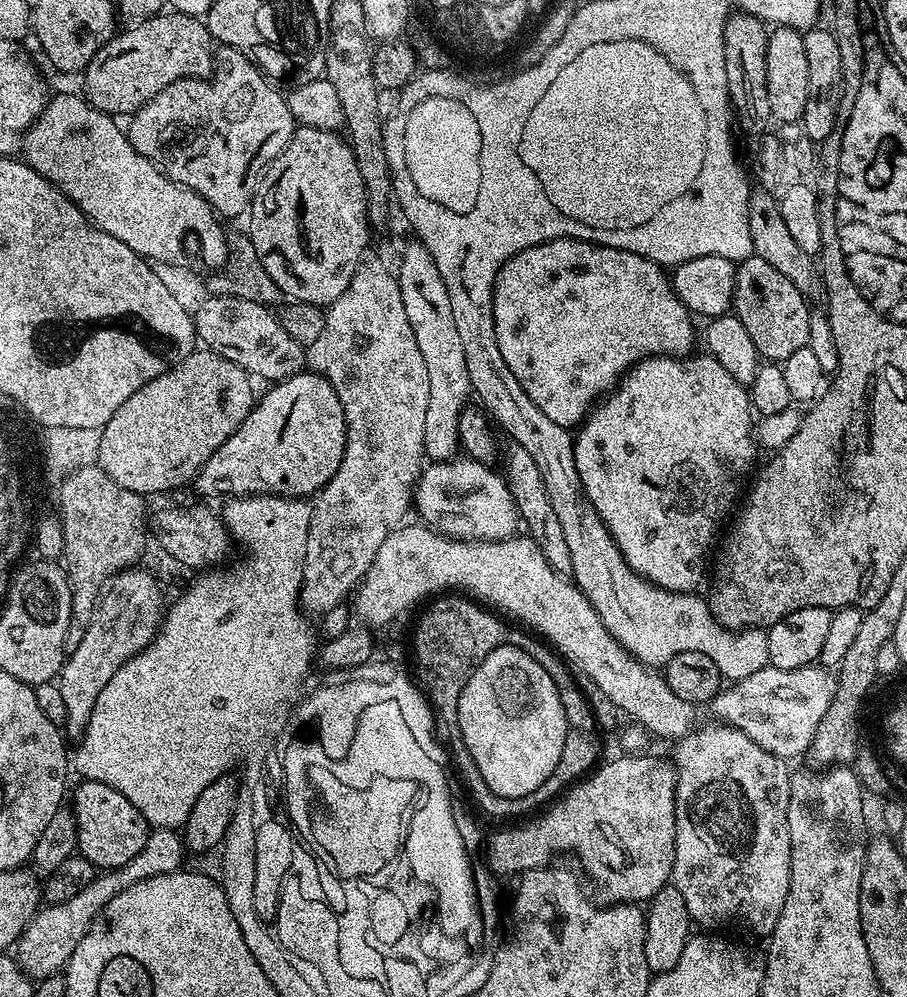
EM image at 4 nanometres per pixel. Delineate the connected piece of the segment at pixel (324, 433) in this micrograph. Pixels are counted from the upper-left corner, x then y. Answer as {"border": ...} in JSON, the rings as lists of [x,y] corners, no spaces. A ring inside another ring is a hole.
{"border":[[[305,370],[275,381],[272,389],[253,403],[242,426],[198,470],[194,481],[198,495],[312,498],[338,474],[348,423],[334,386],[327,376],[316,372]]]}

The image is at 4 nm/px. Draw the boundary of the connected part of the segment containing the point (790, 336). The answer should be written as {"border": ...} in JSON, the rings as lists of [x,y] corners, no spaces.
{"border":[[[753,254],[736,264],[732,308],[735,316],[741,320],[747,333],[750,334],[751,341],[754,342],[759,355],[765,361],[782,362],[786,358],[790,358],[790,354],[794,354],[794,350],[807,345],[810,334],[809,307],[809,301],[798,290],[798,286],[794,286],[794,282],[790,282],[790,278],[786,278],[786,274],[778,274],[778,270],[774,270],[774,266],[770,266],[770,262],[766,262],[766,258]]]}

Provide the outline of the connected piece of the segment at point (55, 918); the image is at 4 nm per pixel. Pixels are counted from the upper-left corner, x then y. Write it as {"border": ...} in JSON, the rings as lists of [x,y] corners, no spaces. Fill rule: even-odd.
{"border":[[[157,828],[149,831],[146,846],[126,862],[126,866],[109,868],[103,874],[85,886],[74,898],[61,904],[48,904],[41,907],[36,915],[24,927],[24,933],[14,945],[14,959],[21,970],[33,981],[45,980],[47,976],[57,975],[67,965],[68,959],[74,954],[78,942],[82,942],[84,935],[92,928],[100,911],[122,890],[126,890],[134,882],[154,878],[158,874],[170,874],[181,871],[180,864],[186,857],[184,841],[171,828]]]}

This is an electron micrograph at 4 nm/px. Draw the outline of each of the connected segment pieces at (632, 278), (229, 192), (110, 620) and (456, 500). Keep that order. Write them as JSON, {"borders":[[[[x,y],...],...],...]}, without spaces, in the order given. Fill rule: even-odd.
{"borders":[[[[549,240],[547,244],[535,244],[532,248],[522,250],[517,256],[512,256],[500,267],[500,273],[494,286],[494,334],[498,334],[498,350],[502,350],[502,358],[506,358],[506,366],[510,366],[514,378],[522,382],[522,390],[530,394],[530,402],[547,414],[558,426],[569,430],[584,423],[585,416],[592,411],[601,398],[608,395],[628,369],[634,367],[640,360],[650,356],[687,356],[692,348],[692,323],[694,317],[682,301],[676,297],[672,289],[669,273],[661,265],[646,259],[645,256],[634,254],[630,250],[618,250],[605,244],[592,244],[588,240]]],[[[224,46],[218,52],[218,71],[211,78],[170,82],[166,90],[154,94],[150,102],[133,112],[126,124],[128,140],[138,154],[154,162],[174,183],[197,192],[213,212],[221,217],[243,217],[251,209],[264,171],[278,154],[282,154],[298,127],[288,109],[285,93],[279,90],[238,49]]],[[[133,566],[125,572],[117,572],[108,581],[100,599],[96,601],[90,622],[84,628],[82,642],[67,653],[64,666],[60,669],[58,683],[62,698],[66,701],[66,732],[69,732],[69,737],[83,737],[94,710],[94,702],[98,702],[98,694],[102,694],[106,682],[118,674],[123,664],[143,652],[145,646],[156,637],[165,611],[166,600],[164,604],[160,584],[144,566]]],[[[467,458],[429,463],[416,485],[414,506],[429,527],[452,539],[505,540],[515,535],[519,512],[507,481],[493,467]]]]}

